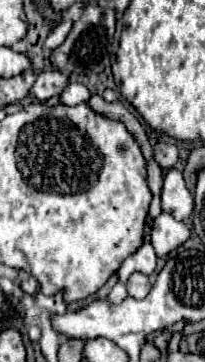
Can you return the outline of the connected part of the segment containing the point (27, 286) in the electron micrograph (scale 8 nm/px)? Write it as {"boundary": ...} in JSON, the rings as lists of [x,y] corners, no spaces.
{"boundary":[[[18,271],[18,279],[20,279],[20,287],[24,293],[28,295],[34,295],[40,291],[40,285],[38,281],[34,281],[34,277],[30,273],[24,273],[24,271]]]}

